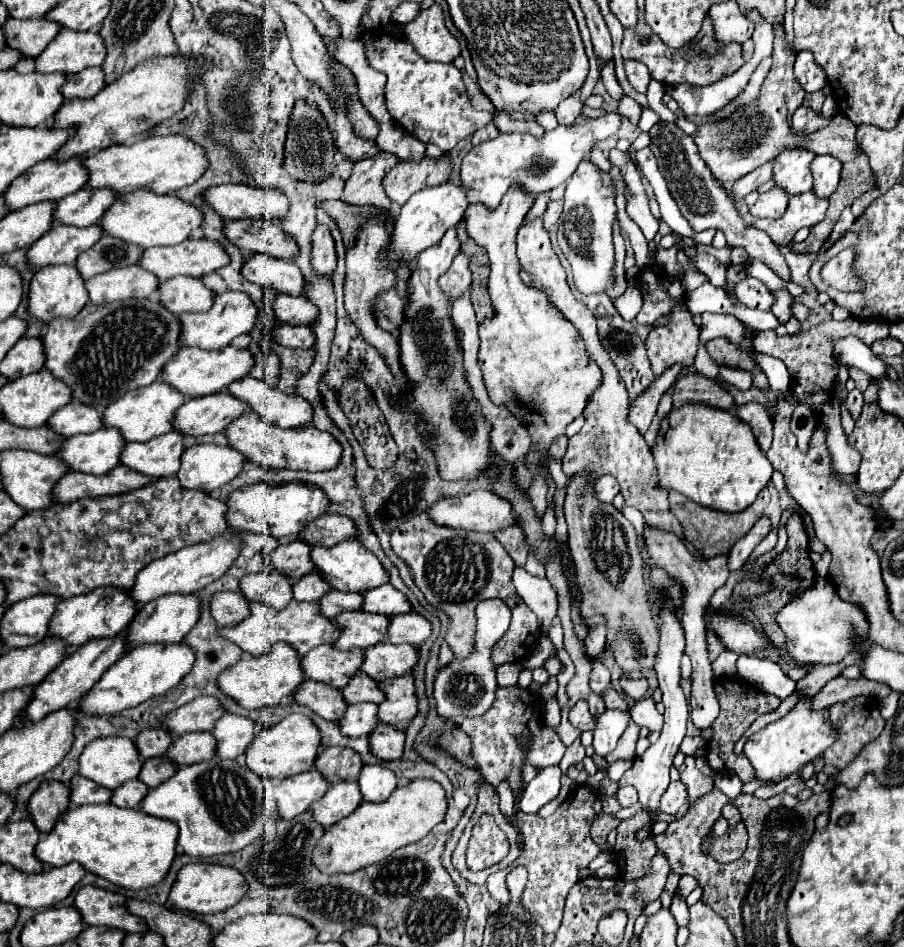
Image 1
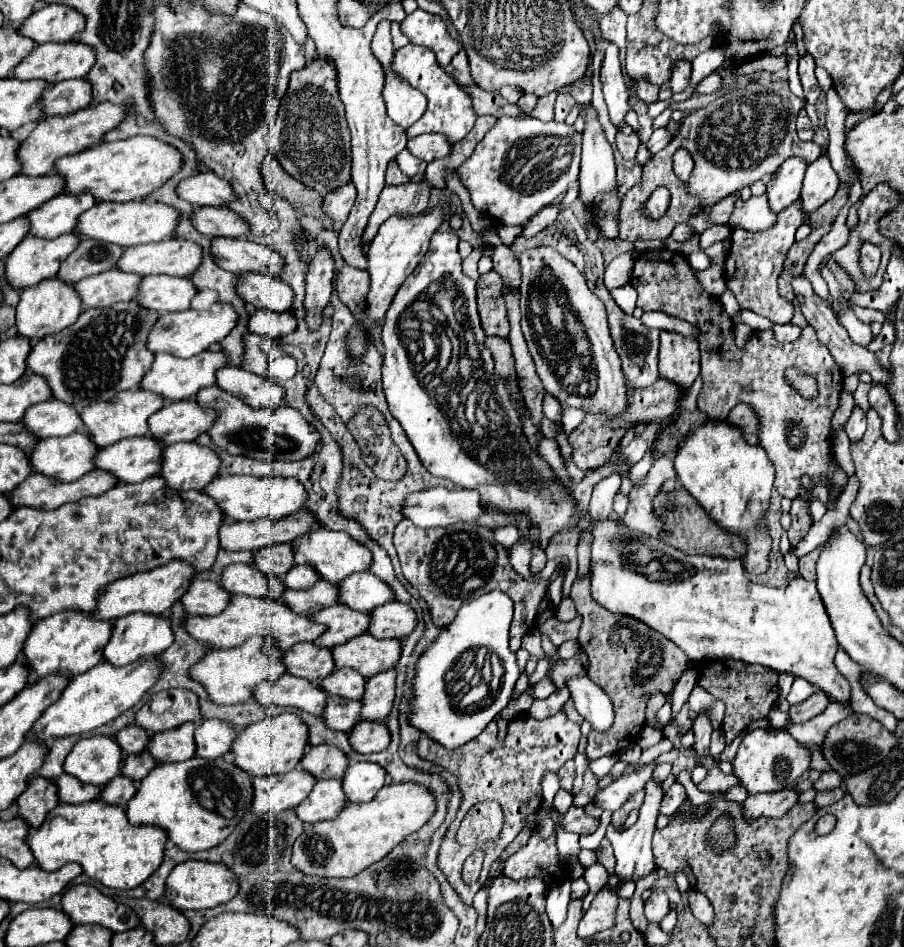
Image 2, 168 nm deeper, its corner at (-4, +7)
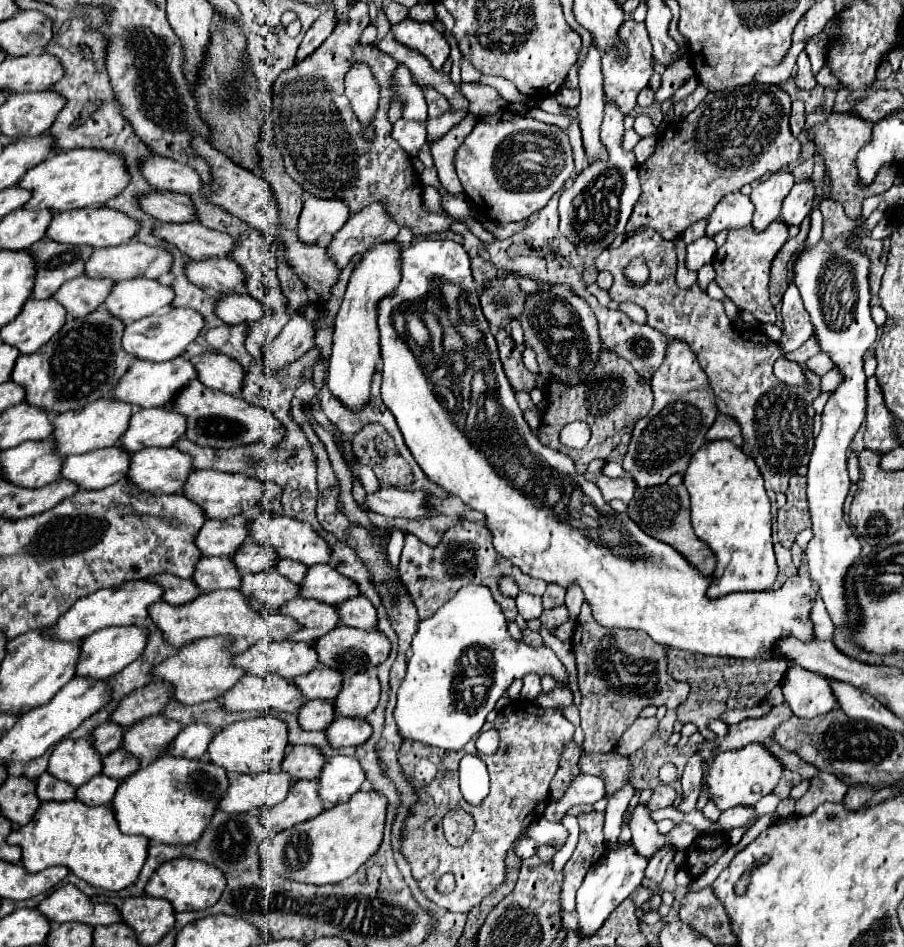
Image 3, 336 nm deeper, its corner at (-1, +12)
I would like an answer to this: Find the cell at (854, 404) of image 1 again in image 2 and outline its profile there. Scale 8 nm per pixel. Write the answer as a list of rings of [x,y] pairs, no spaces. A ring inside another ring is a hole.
[[[854,406],[848,422],[846,422],[846,432],[850,440],[860,440],[860,434],[864,434],[866,428],[866,412],[860,406]]]

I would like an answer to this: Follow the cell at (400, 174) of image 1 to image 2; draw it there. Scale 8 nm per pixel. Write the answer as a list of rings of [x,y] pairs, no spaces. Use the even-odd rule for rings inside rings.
[[[428,180],[420,182],[408,182],[400,186],[384,186],[380,200],[376,204],[376,210],[372,212],[366,232],[364,232],[364,242],[372,240],[384,220],[388,220],[394,214],[404,214],[404,212],[422,212],[428,206],[430,200],[430,190],[432,186]]]

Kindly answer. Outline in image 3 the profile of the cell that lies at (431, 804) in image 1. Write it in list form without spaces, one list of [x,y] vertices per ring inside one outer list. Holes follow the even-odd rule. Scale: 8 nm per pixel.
[[[359,791],[347,803],[325,809],[321,815],[279,831],[271,839],[269,865],[263,861],[259,845],[259,869],[275,877],[285,877],[309,885],[341,883],[351,877],[369,857],[375,855],[383,839],[387,799],[375,791]]]

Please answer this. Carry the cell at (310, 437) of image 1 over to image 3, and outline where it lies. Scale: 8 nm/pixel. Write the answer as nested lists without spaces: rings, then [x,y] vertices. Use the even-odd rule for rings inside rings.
[[[193,379],[187,387],[179,391],[179,395],[171,403],[171,409],[185,415],[187,419],[185,437],[203,447],[237,447],[261,439],[267,439],[267,443],[273,445],[281,443],[281,435],[285,433],[281,429],[281,423],[273,417],[273,413],[261,407],[253,407],[251,403],[237,395],[209,391],[209,387],[205,387],[199,379]]]

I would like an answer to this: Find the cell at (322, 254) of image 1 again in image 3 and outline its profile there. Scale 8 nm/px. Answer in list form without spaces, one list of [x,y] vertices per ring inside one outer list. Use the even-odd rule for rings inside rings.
[[[291,315],[283,331],[263,347],[265,373],[275,373],[297,361],[315,345],[315,323],[305,315]]]

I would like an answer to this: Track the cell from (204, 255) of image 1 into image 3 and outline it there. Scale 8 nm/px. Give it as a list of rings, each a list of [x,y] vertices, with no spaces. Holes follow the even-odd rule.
[[[139,241],[107,247],[107,249],[95,249],[93,255],[85,261],[85,277],[93,279],[111,279],[111,281],[125,281],[133,277],[145,277],[145,279],[157,279],[159,275],[167,273],[171,267],[171,253],[161,247],[149,247]]]

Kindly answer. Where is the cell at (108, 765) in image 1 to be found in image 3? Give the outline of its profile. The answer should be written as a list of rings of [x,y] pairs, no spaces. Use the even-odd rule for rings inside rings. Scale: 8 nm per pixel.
[[[63,739],[61,743],[55,745],[55,749],[53,749],[51,757],[49,757],[47,773],[51,773],[55,779],[65,781],[65,783],[69,783],[73,787],[81,787],[93,775],[101,773],[101,759],[99,759],[93,743],[89,743],[87,739]]]

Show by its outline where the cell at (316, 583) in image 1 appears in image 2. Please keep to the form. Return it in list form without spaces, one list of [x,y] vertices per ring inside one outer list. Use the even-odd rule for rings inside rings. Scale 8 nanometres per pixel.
[[[294,566],[284,578],[286,588],[292,588],[292,590],[306,590],[306,588],[312,588],[316,582],[318,582],[318,576],[308,566]]]

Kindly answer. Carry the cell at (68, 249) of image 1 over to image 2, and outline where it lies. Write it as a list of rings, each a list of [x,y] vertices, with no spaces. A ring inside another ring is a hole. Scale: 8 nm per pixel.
[[[76,232],[58,236],[56,240],[26,236],[6,258],[8,282],[18,288],[26,288],[38,284],[44,278],[56,276],[62,260],[66,260],[76,250],[80,240],[82,238]]]

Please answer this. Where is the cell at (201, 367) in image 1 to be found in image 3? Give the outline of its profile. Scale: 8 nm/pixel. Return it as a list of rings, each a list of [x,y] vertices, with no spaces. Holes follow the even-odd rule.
[[[185,355],[175,357],[171,361],[161,361],[161,363],[149,363],[149,361],[135,359],[129,365],[129,371],[115,385],[113,399],[135,405],[135,407],[143,407],[143,409],[165,407],[167,403],[173,401],[173,395],[177,395],[177,391],[181,391],[181,387],[185,387],[195,377],[197,377],[197,373],[193,371],[193,365],[189,363],[189,359]]]

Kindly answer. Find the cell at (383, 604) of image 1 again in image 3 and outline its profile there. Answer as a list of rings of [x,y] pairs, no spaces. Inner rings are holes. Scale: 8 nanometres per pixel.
[[[313,565],[307,569],[303,581],[299,583],[299,597],[315,599],[327,605],[341,603],[357,595],[357,585],[351,579],[341,577],[329,565]]]

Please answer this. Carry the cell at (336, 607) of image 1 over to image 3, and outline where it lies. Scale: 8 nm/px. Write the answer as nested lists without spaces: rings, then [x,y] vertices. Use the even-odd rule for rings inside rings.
[[[261,571],[261,573],[247,573],[241,575],[241,587],[239,591],[245,595],[247,603],[255,609],[261,611],[261,603],[273,613],[281,603],[287,599],[295,599],[297,595],[297,585],[289,583],[289,579],[283,579],[277,575],[277,571]]]

